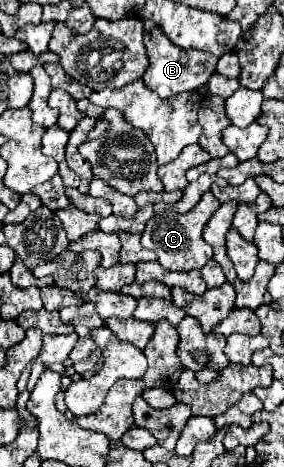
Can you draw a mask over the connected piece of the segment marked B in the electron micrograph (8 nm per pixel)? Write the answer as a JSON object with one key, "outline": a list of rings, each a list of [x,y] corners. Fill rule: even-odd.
{"outline":[[[151,19],[143,21],[143,29],[145,29],[143,37],[145,37],[145,47],[147,47],[147,57],[149,57],[149,67],[143,75],[143,81],[159,97],[169,99],[169,97],[175,97],[185,91],[195,91],[197,87],[201,87],[209,81],[209,75],[215,73],[217,57],[205,55],[201,51],[193,51],[193,49],[185,51],[185,49],[173,45],[167,39],[167,35],[163,33],[163,29],[157,27],[157,23],[153,23]]]}

